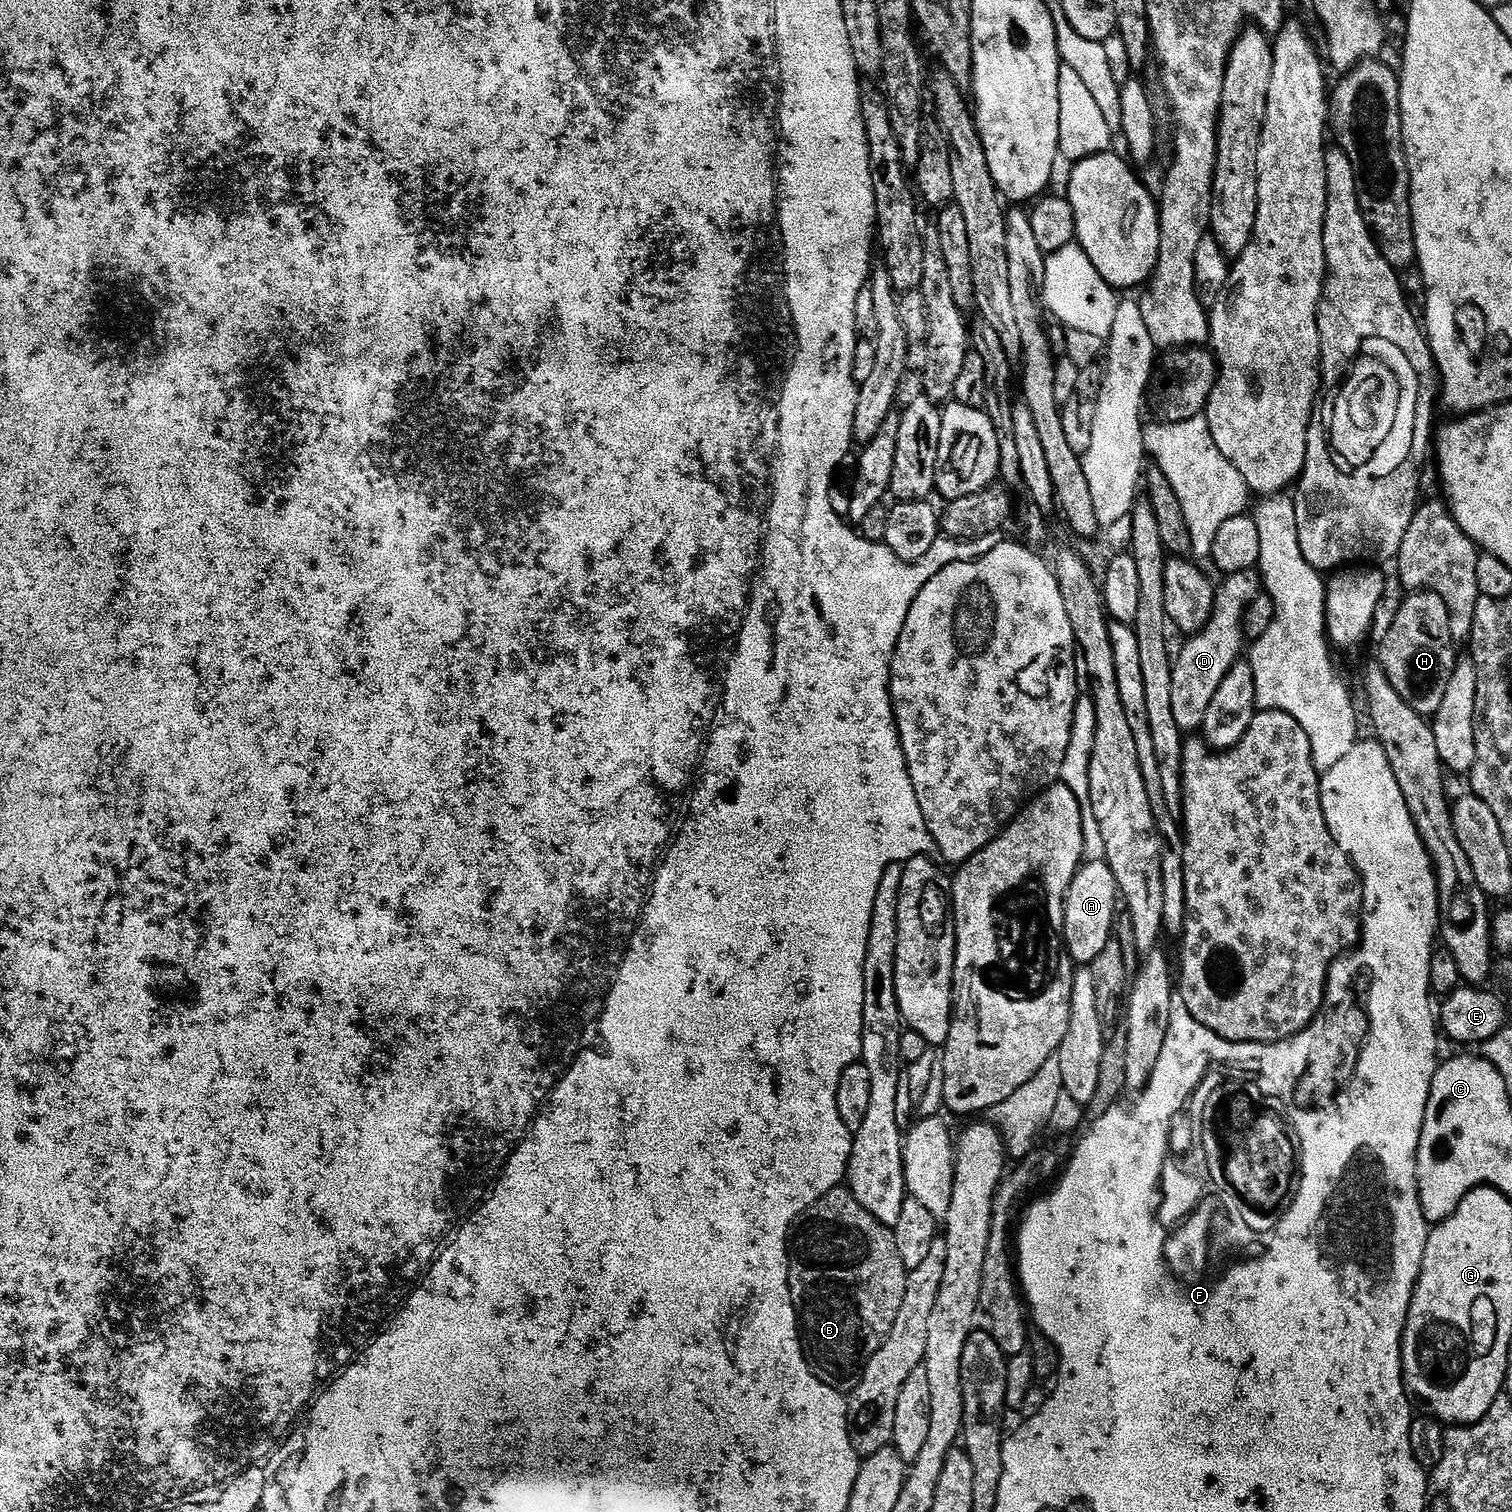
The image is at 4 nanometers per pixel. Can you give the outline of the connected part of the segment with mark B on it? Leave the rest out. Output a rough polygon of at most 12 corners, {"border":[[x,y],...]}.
{"border":[[841,1186],[792,1225],[804,1357],[860,1385],[909,1271]]}

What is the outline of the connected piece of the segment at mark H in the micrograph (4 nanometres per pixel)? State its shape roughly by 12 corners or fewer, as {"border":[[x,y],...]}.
{"border":[[1408,594],[1380,644],[1402,702],[1435,716],[1458,659],[1446,602]]}

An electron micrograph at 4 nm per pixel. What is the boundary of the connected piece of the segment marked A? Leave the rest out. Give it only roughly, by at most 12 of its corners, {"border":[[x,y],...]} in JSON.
{"border":[[1103,859],[1081,863],[1064,899],[1073,965],[1114,939],[1118,889]]}

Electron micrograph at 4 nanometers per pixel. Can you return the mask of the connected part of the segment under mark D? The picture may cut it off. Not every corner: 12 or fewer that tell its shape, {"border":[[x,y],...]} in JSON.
{"border":[[1256,568],[1227,573],[1210,622],[1174,656],[1170,691],[1185,734],[1203,729],[1246,648]]}

